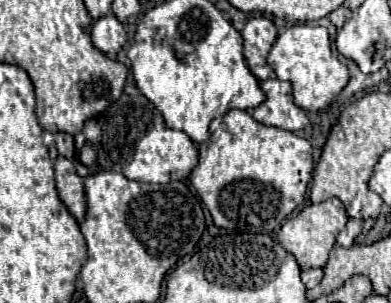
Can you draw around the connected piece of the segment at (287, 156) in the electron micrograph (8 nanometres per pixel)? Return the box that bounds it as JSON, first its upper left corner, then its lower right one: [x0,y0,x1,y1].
[189,109,313,233]

